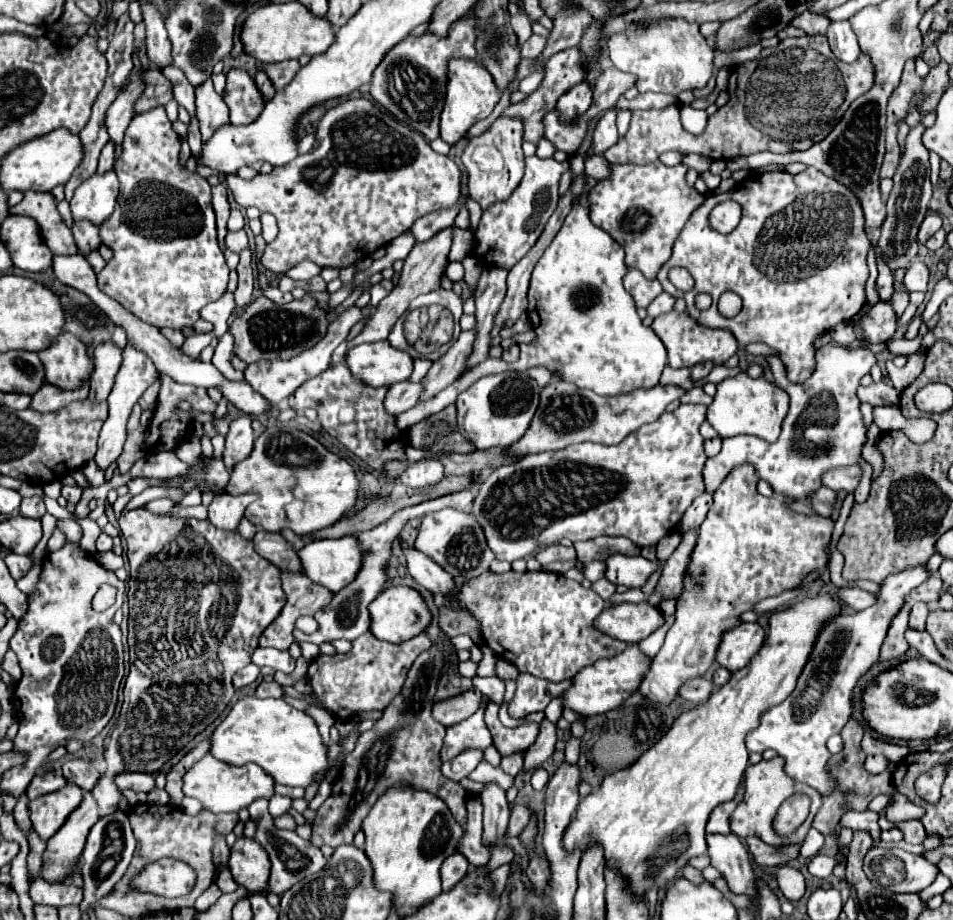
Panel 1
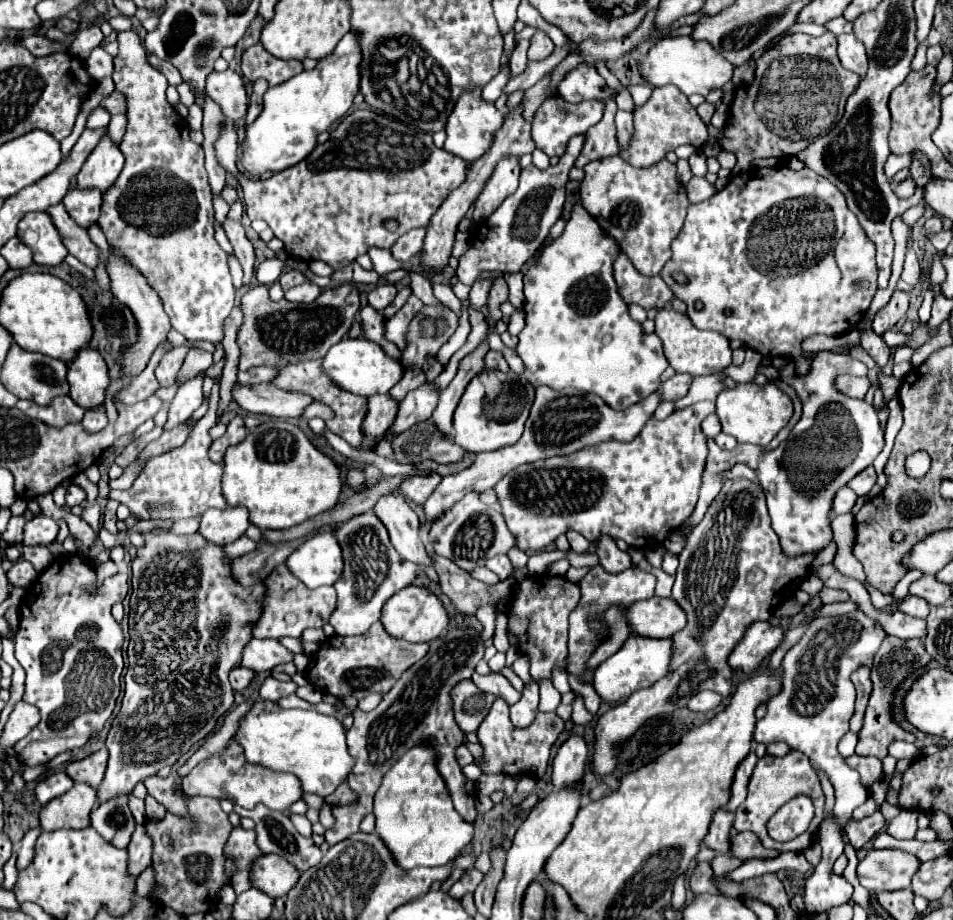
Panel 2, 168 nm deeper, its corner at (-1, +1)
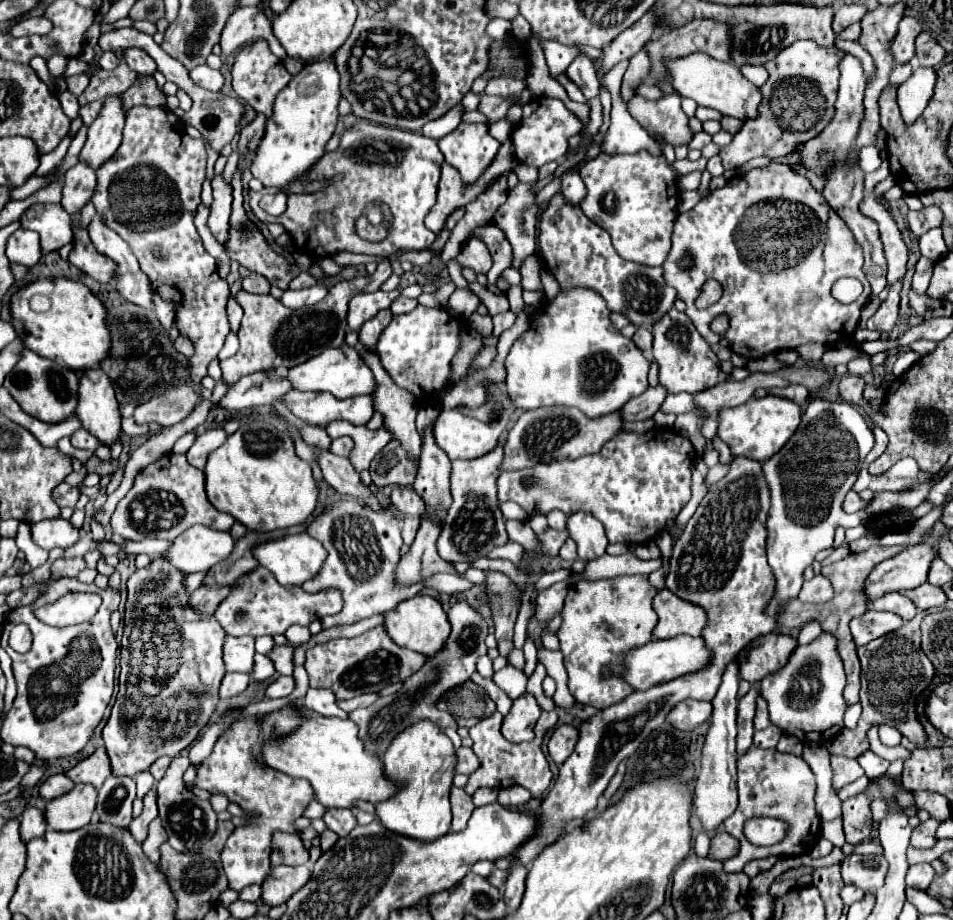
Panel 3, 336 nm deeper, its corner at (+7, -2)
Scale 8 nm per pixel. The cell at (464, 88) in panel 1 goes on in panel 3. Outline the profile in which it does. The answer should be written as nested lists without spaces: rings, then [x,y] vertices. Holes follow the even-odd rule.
[[[481,123],[459,125],[455,131],[439,139],[445,163],[459,169],[463,183],[473,185],[491,165],[501,143],[489,135],[489,127]]]

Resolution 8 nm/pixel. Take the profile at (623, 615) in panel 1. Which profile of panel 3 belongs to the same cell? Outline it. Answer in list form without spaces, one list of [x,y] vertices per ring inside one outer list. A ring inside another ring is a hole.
[[[663,589],[655,595],[653,609],[659,615],[659,623],[653,629],[653,639],[671,639],[681,633],[699,637],[707,625],[707,613],[703,607],[679,599],[669,589]]]

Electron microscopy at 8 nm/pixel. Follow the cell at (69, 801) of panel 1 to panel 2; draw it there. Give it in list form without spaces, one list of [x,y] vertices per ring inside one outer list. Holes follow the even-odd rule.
[[[75,784],[63,796],[47,802],[39,812],[41,830],[77,830],[89,826],[89,812],[97,804],[95,790],[89,784]]]

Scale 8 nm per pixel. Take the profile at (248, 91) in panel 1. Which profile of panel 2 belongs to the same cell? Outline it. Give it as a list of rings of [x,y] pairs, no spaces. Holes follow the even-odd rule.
[[[211,72],[207,78],[207,94],[211,100],[215,100],[221,108],[223,114],[231,120],[243,120],[247,114],[247,90],[243,78],[233,72]]]

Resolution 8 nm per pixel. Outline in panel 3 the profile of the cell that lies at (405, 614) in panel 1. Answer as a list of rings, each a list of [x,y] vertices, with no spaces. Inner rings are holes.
[[[415,595],[413,599],[407,599],[407,601],[399,603],[399,607],[385,613],[385,629],[397,645],[409,647],[411,651],[431,657],[443,649],[443,643],[447,641],[447,635],[451,633],[451,623],[443,611],[441,603],[435,597]]]

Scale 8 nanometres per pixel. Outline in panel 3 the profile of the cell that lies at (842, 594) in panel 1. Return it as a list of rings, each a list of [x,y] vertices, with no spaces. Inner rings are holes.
[[[815,575],[811,581],[805,581],[799,593],[799,599],[803,603],[825,603],[833,595],[831,581],[823,575]]]

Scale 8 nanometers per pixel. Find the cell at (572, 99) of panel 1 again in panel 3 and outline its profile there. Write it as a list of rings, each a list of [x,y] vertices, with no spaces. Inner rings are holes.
[[[573,59],[567,67],[567,75],[573,83],[577,83],[587,101],[599,97],[599,79],[595,77],[595,69],[587,67],[587,59]]]

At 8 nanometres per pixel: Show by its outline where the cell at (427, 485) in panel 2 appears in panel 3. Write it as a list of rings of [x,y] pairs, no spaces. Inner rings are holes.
[[[393,487],[391,505],[407,517],[421,517],[421,513],[425,511],[425,503],[421,495],[413,491],[413,487]]]

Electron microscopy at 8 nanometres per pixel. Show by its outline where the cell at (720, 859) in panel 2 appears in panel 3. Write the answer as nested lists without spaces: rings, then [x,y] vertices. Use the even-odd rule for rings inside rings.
[[[751,745],[747,749],[747,755],[737,759],[737,767],[739,767],[739,805],[735,813],[727,817],[725,829],[739,841],[741,851],[733,859],[723,862],[725,871],[731,873],[741,871],[743,865],[751,859],[763,859],[769,855],[789,857],[789,855],[803,855],[805,851],[809,851],[819,837],[821,821],[815,811],[815,775],[809,769],[807,761],[793,753],[779,753],[777,749],[759,749]],[[761,815],[777,817],[787,823],[787,835],[783,841],[771,847],[757,847],[743,837],[743,823],[751,817],[761,817]]]

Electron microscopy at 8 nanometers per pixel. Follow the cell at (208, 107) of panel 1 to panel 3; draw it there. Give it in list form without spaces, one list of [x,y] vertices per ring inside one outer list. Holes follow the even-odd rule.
[[[359,121],[341,135],[339,149],[335,153],[325,153],[307,175],[309,181],[325,181],[333,175],[343,173],[343,181],[325,187],[323,191],[313,195],[289,195],[287,211],[279,217],[267,215],[259,207],[263,195],[276,194],[279,191],[275,187],[264,187],[257,192],[250,190],[249,205],[261,221],[281,223],[287,229],[287,233],[295,239],[295,247],[311,257],[335,255],[339,251],[391,257],[399,251],[431,249],[435,233],[427,231],[423,219],[435,205],[441,163],[443,155],[437,147],[437,139],[425,137],[419,131],[403,131],[397,127],[383,127]],[[377,199],[389,205],[393,219],[387,239],[381,243],[369,243],[359,239],[359,235],[355,233],[355,221],[363,213],[367,203]]]

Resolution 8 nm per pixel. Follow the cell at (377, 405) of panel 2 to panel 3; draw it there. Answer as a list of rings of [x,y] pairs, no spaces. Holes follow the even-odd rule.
[[[339,437],[339,439],[333,439],[333,441],[331,441],[329,451],[335,453],[335,455],[341,455],[341,457],[349,457],[351,447],[353,447],[353,439],[349,439],[349,437]]]

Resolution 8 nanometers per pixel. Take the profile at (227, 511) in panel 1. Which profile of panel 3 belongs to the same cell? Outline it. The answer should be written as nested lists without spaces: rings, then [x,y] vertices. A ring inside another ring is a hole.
[[[195,525],[171,543],[165,551],[165,559],[183,575],[191,575],[223,561],[233,545],[235,541],[229,531],[213,531],[205,525]]]

